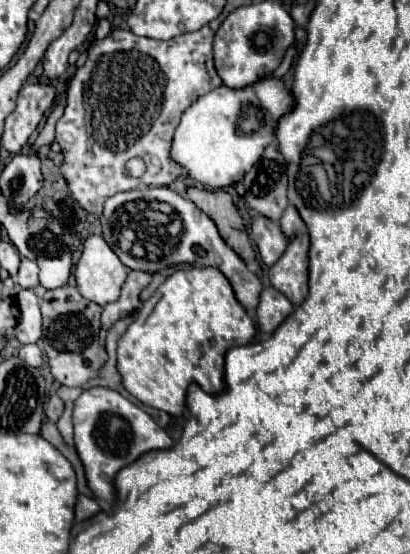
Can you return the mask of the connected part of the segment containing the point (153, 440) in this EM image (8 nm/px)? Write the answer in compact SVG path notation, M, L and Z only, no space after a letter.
M93 387L83 391L75 401L73 411L75 447L83 461L85 475L89 471L89 487L97 499L115 503L115 475L131 465L135 459L155 449L171 449L173 439L139 407L117 391L105 387Z

